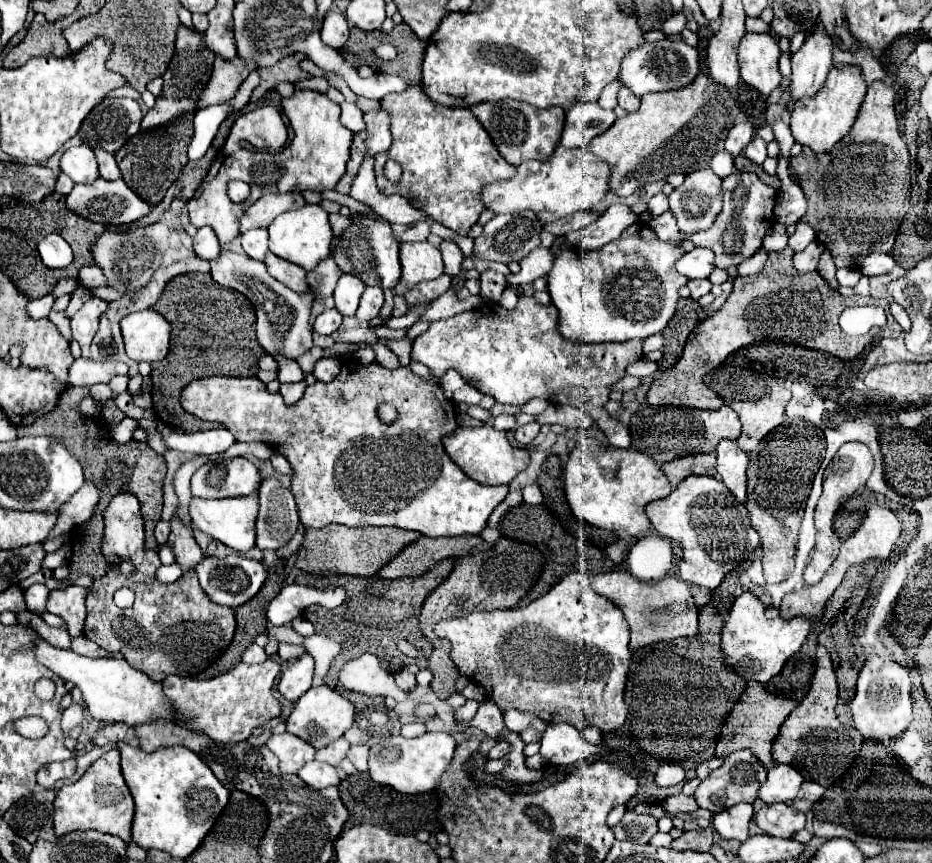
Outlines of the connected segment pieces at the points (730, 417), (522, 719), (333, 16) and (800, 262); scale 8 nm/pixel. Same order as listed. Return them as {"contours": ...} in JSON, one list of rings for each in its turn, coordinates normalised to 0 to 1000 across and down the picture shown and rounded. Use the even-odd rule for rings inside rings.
{"contours":[[[[692,468],[686,477],[681,477],[677,482],[677,519],[686,521],[698,531],[703,531],[705,538],[711,538],[716,533],[724,533],[737,526],[750,526],[750,524],[765,524],[767,517],[776,510],[791,510],[791,505],[795,503],[795,489],[791,484],[791,480],[782,473],[782,470],[774,470],[771,475],[746,475],[746,473],[720,473],[720,470],[696,470]]],[[[544,823],[542,825],[542,841],[548,846],[548,848],[559,848],[563,844],[572,844],[576,848],[583,848],[587,844],[587,837],[583,837],[580,832],[572,830],[572,827],[563,827],[563,825],[557,825],[557,823]]],[[[353,14],[347,23],[347,32],[344,32],[344,46],[351,51],[351,53],[357,53],[357,56],[368,56],[370,49],[374,44],[374,28],[370,23],[368,16],[364,14]]],[[[870,280],[862,292],[855,292],[851,297],[851,311],[857,315],[872,315],[877,311],[881,292],[883,292],[883,283]]]]}

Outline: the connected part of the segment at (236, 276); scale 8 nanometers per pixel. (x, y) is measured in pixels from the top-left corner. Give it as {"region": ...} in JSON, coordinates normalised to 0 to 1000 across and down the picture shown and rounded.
{"region":[[[237,290],[235,299],[226,301],[224,306],[226,306],[226,320],[233,329],[241,334],[252,334],[254,338],[259,338],[271,350],[274,364],[276,364],[276,394],[286,410],[291,413],[302,410],[317,417],[319,413],[336,403],[334,378],[332,378],[332,362],[336,352],[334,338],[319,341],[310,336],[308,331],[304,331],[302,327],[297,327],[295,322],[286,317],[282,304],[271,301],[263,294]]]}

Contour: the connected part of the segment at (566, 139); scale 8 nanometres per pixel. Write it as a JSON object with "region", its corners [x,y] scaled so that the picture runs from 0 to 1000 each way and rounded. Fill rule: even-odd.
{"region":[[[641,118],[617,121],[606,137],[602,169],[632,171],[634,162],[647,155],[660,141],[660,130],[645,125]]]}

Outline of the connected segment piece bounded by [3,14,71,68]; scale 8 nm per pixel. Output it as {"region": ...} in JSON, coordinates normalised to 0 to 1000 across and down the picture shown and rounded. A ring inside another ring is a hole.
{"region":[[[38,16],[29,42],[12,56],[12,60],[3,70],[3,79],[20,79],[38,65],[63,65],[68,67],[74,58],[72,46],[68,44],[68,32],[74,25],[53,28],[46,16]],[[25,58],[25,60],[23,60]]]}

